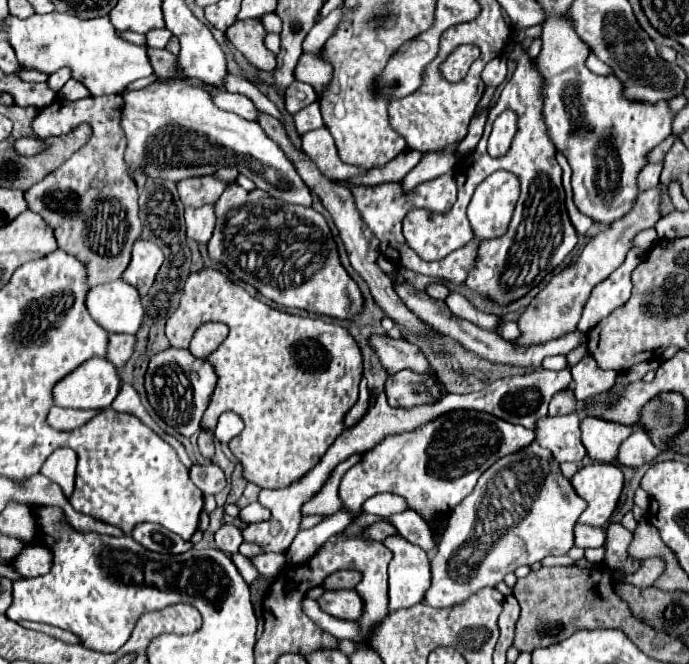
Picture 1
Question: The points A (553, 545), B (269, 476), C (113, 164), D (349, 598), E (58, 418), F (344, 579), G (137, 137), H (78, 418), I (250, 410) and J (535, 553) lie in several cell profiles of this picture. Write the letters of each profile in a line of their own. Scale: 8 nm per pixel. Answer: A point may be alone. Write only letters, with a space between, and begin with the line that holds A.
A J
B I
C
D
E H
F
G

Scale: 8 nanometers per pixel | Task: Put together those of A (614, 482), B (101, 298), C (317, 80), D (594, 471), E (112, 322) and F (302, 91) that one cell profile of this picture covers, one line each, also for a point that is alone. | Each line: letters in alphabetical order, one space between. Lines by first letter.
A D
B E
C
F

